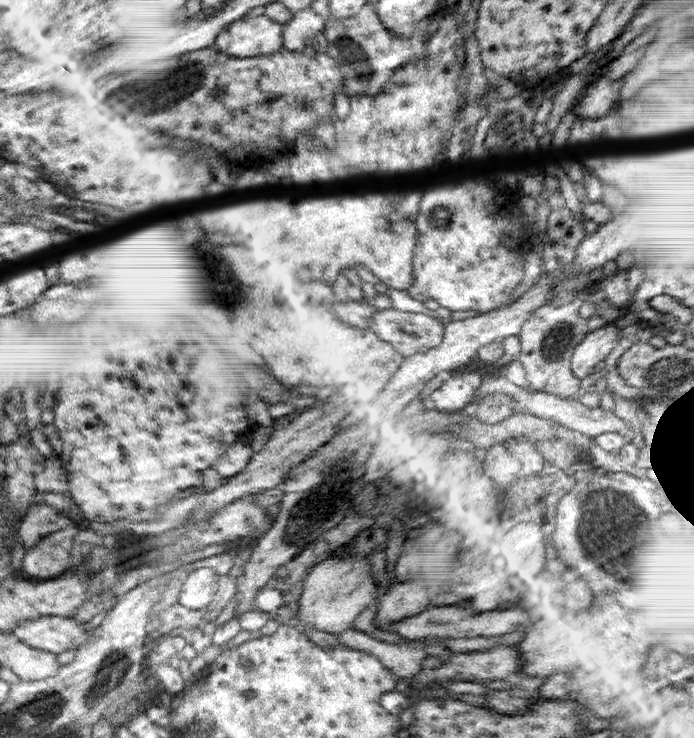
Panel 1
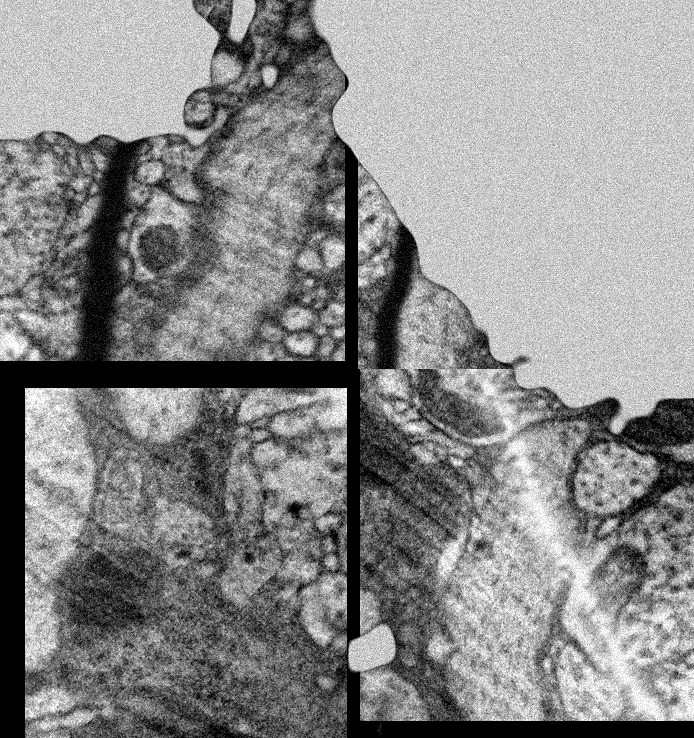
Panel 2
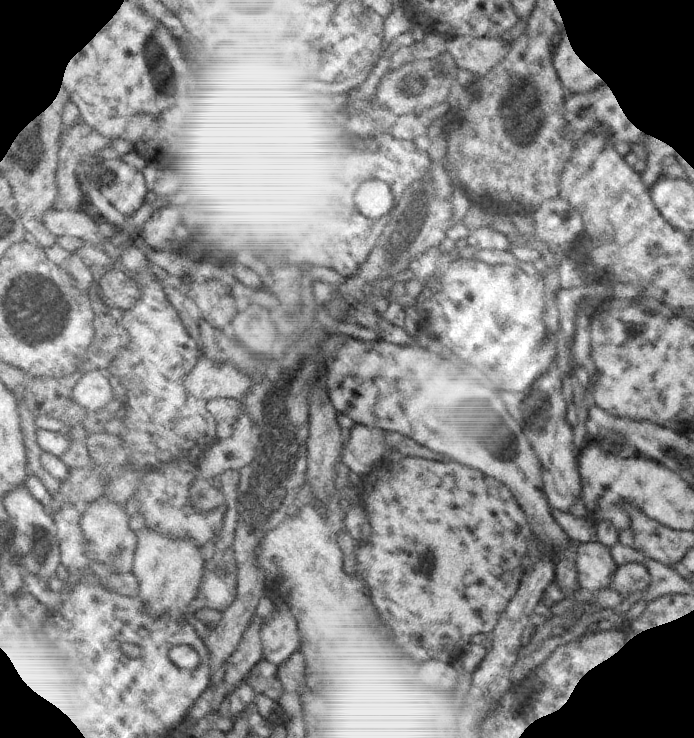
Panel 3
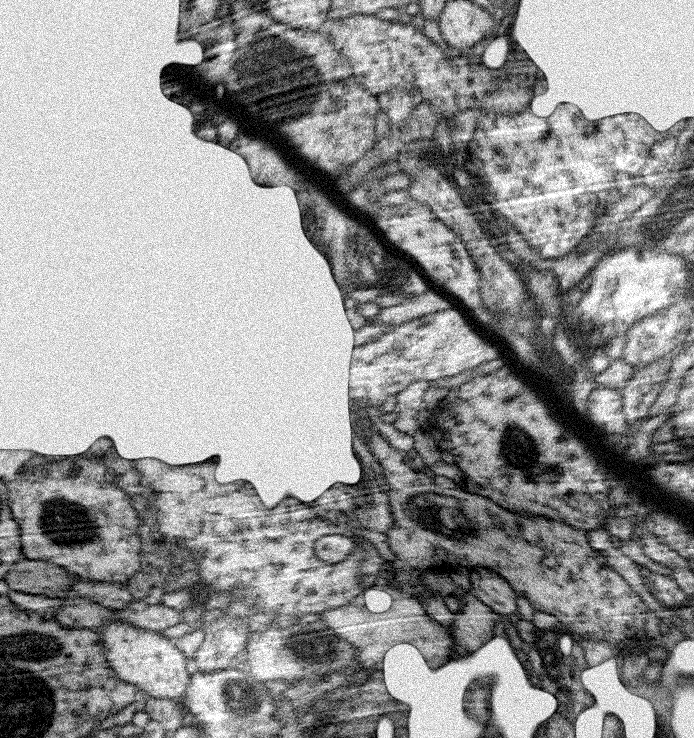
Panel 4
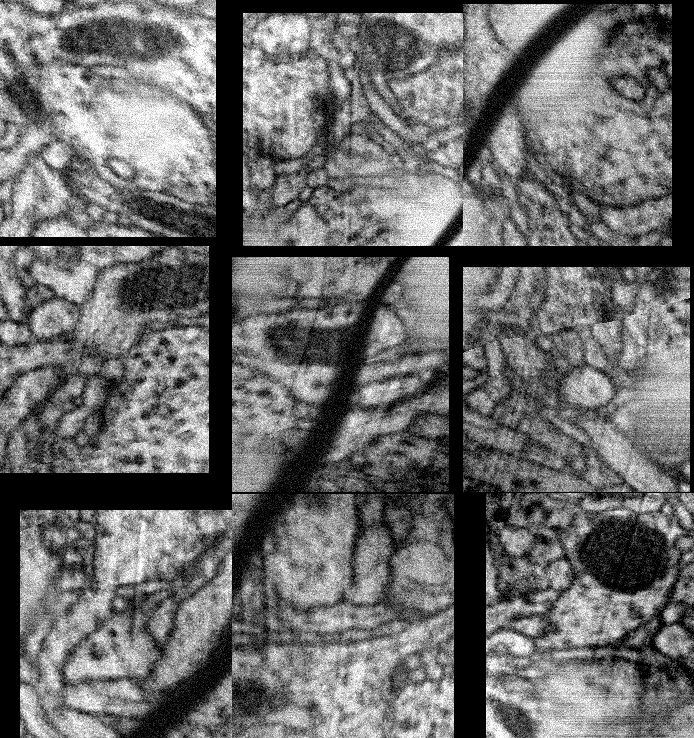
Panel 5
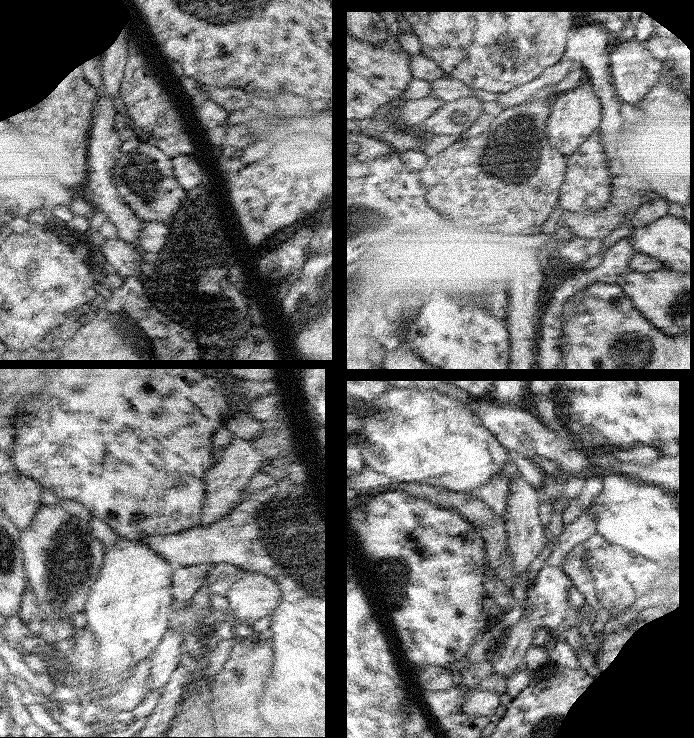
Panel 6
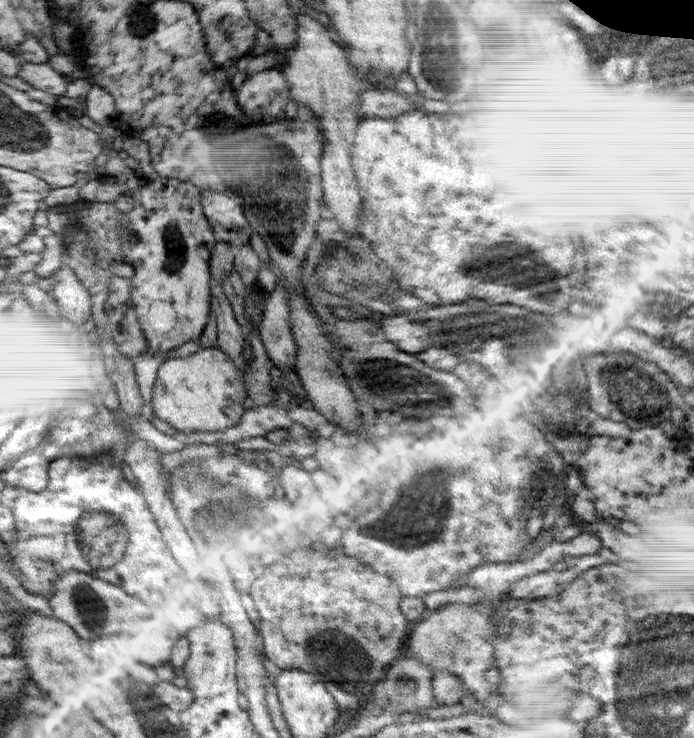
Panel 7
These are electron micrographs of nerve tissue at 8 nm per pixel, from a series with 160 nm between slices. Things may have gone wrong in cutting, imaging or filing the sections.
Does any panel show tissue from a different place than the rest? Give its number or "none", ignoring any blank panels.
2

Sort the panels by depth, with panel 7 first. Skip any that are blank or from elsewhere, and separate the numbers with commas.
7, 6, 4, 3, 1, 5

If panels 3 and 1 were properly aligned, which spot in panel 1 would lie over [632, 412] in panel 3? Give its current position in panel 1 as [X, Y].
[107, 211]

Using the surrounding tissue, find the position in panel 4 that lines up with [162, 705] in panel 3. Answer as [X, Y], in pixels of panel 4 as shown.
[481, 712]

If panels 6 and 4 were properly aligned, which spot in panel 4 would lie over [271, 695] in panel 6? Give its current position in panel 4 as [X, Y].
[583, 653]

